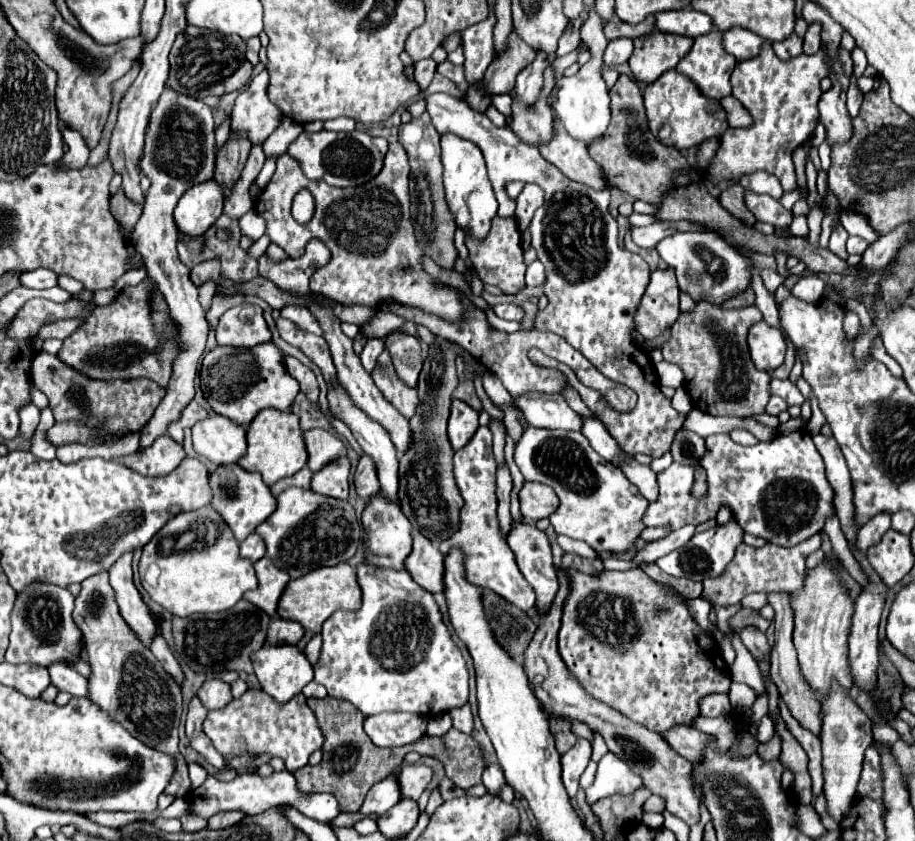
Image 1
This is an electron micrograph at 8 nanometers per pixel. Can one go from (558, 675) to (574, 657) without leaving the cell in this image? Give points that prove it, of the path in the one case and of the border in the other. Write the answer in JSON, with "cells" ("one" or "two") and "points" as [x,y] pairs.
{"cells":"two","points":[[561,620],[558,632],[559,653],[571,675],[575,677],[582,685],[582,688],[588,694],[591,694],[592,697]]}

